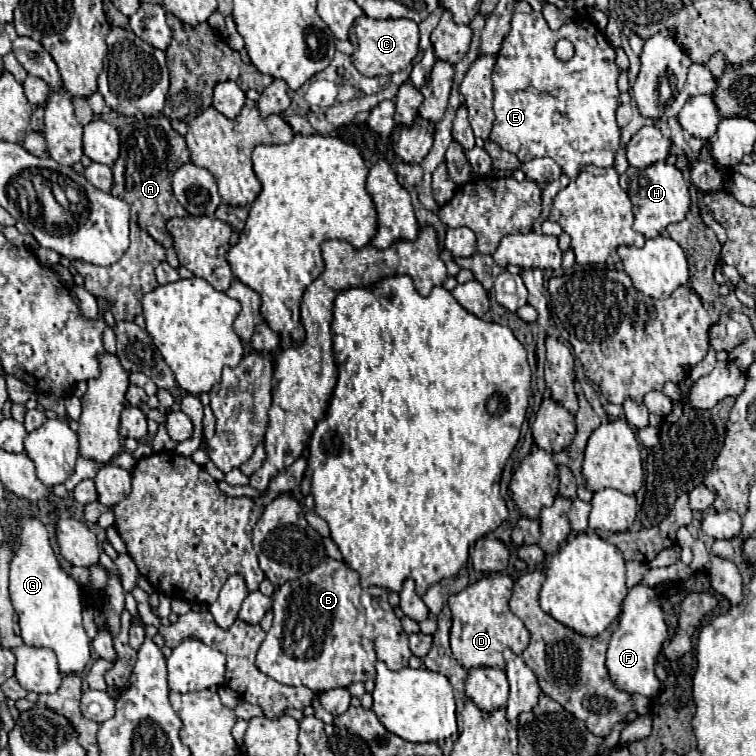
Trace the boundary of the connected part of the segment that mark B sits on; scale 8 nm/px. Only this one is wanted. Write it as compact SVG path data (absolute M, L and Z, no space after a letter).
M329 557L317 569L305 573L295 581L287 581L275 591L273 615L273 627L267 631L267 639L257 651L257 669L283 685L305 685L315 693L335 687L349 687L353 681L365 683L367 679L373 679L377 659L385 661L389 669L397 671L401 667L407 667L411 657L407 633L403 631L401 621L395 617L393 607L387 601L387 589L375 585L361 588L358 573L349 569L345 563Z

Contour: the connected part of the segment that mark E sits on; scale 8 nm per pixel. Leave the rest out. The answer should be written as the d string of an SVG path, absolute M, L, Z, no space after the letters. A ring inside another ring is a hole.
M519 1L513 11L511 31L501 45L493 73L495 125L489 139L505 151L515 153L521 163L535 157L551 157L571 179L575 179L587 165L611 167L619 149L619 125L615 121L619 73L621 71L615 65L615 49L607 43L605 35L597 29L595 23L589 21L589 29L585 29L577 21L569 21L559 31L551 31L541 13L535 13L529 3ZM561 37L575 45L575 55L569 61L557 59L553 51Z

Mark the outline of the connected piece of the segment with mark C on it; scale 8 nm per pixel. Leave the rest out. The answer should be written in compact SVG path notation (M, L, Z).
M361 15L349 31L349 41L355 49L351 55L353 65L367 77L393 75L397 71L403 71L419 53L419 29L411 19L371 19L367 15Z

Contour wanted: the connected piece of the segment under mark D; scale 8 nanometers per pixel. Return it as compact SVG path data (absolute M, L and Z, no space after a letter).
M487 575L481 581L465 587L461 593L449 597L453 615L451 651L455 661L469 669L477 667L505 667L503 651L517 649L517 655L529 645L529 631L524 623L509 609L513 581L509 575Z

